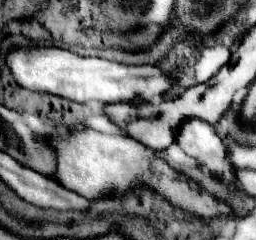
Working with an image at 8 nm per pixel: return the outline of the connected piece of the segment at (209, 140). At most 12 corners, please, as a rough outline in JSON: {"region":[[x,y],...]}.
{"region":[[197,118],[177,128],[175,144],[211,176],[233,184],[227,148]]}

